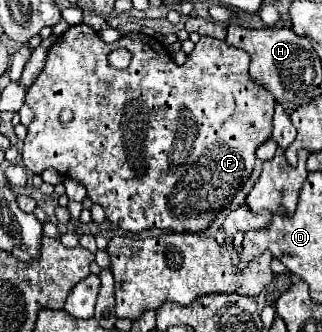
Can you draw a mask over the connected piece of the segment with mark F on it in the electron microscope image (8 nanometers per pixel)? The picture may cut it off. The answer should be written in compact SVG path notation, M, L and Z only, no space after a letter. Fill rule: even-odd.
M76 24L70 26L48 50L48 58L46 58L46 66L44 70L38 74L38 78L34 80L34 84L28 88L26 92L26 100L24 104L28 104L34 112L34 122L28 126L28 136L24 140L24 148L22 148L22 158L24 158L24 166L28 170L32 170L34 174L44 172L46 168L54 168L56 172L60 172L66 178L78 180L86 186L88 196L92 202L100 204L106 212L106 218L110 222L114 222L116 226L120 226L126 232L140 232L152 226L158 228L170 228L176 232L198 232L204 230L214 216L234 198L234 194L238 192L238 188L248 180L252 168L254 168L254 158L256 158L256 148L270 136L270 124L272 124L272 114L274 114L274 96L264 88L258 86L254 82L254 78L250 76L250 56L240 50L240 48L232 48L228 46L224 40L216 40L216 38L208 38L202 36L196 42L196 48L192 50L192 54L188 56L188 60L178 66L172 62L166 46L162 42L158 42L152 36L146 36L142 32L138 34L126 34L120 40L108 44L100 38L100 34L90 28L88 24ZM114 48L126 48L132 52L132 62L126 70L114 70L108 66L106 62L106 54ZM70 108L74 118L70 122L60 122L60 112Z

